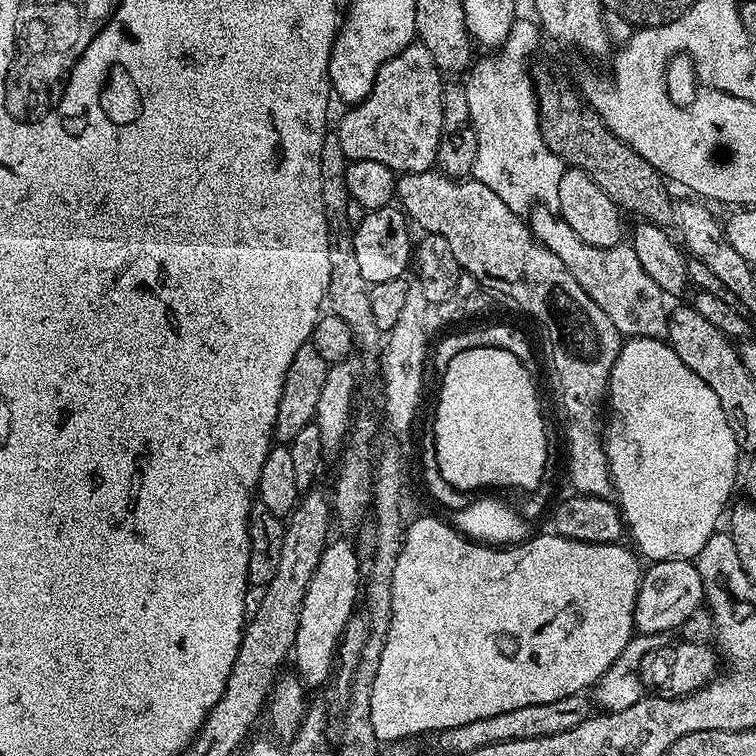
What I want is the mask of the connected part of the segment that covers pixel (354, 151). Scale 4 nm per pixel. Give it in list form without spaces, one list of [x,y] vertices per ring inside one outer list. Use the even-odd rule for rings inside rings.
[[[419,42],[406,46],[394,58],[390,58],[376,71],[376,81],[370,95],[359,104],[349,107],[348,113],[340,120],[338,135],[342,142],[342,150],[349,161],[369,160],[382,162],[382,166],[391,168],[397,174],[410,172],[427,172],[436,164],[438,146],[442,138],[442,122],[444,121],[444,89],[445,81],[439,66],[430,58],[430,50]]]

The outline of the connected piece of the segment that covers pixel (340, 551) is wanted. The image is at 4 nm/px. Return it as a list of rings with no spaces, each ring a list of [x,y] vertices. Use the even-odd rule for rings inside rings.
[[[333,539],[324,549],[314,570],[314,578],[310,578],[306,598],[302,598],[296,644],[290,653],[291,659],[296,659],[295,675],[299,676],[305,689],[312,690],[326,683],[328,675],[333,674],[344,628],[354,616],[352,607],[356,604],[356,591],[359,593],[361,588],[362,572],[360,576],[360,560],[355,550],[344,540]]]

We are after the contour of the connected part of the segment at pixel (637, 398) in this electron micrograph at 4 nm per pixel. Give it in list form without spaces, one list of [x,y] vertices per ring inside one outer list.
[[[638,336],[625,339],[621,343],[620,353],[612,367],[612,379],[608,381],[608,396],[610,404],[612,400],[612,417],[606,420],[604,449],[608,451],[608,465],[612,471],[615,499],[618,501],[618,507],[630,536],[632,532],[633,542],[631,541],[631,543],[638,549],[639,555],[648,562],[692,560],[700,553],[702,546],[706,546],[708,537],[717,531],[719,524],[716,523],[719,522],[723,512],[725,515],[726,509],[733,499],[733,497],[731,498],[732,487],[736,482],[738,484],[736,463],[739,462],[740,456],[742,457],[742,449],[730,430],[730,422],[722,410],[722,402],[718,402],[718,394],[714,394],[714,390],[710,390],[710,386],[706,382],[702,382],[702,378],[698,378],[698,374],[690,371],[686,362],[682,362],[682,358],[678,358],[678,354],[672,349],[671,344],[664,340],[651,340],[645,336]]]

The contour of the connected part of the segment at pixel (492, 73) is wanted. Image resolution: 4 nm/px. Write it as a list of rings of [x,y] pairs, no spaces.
[[[517,15],[498,54],[484,54],[488,56],[481,60],[479,57],[466,80],[466,100],[470,102],[470,118],[478,134],[478,158],[472,176],[490,186],[517,214],[527,213],[539,204],[555,205],[558,182],[562,182],[566,167],[561,156],[544,141],[534,80],[523,56],[524,48],[534,47],[540,36],[542,32],[535,19]]]

